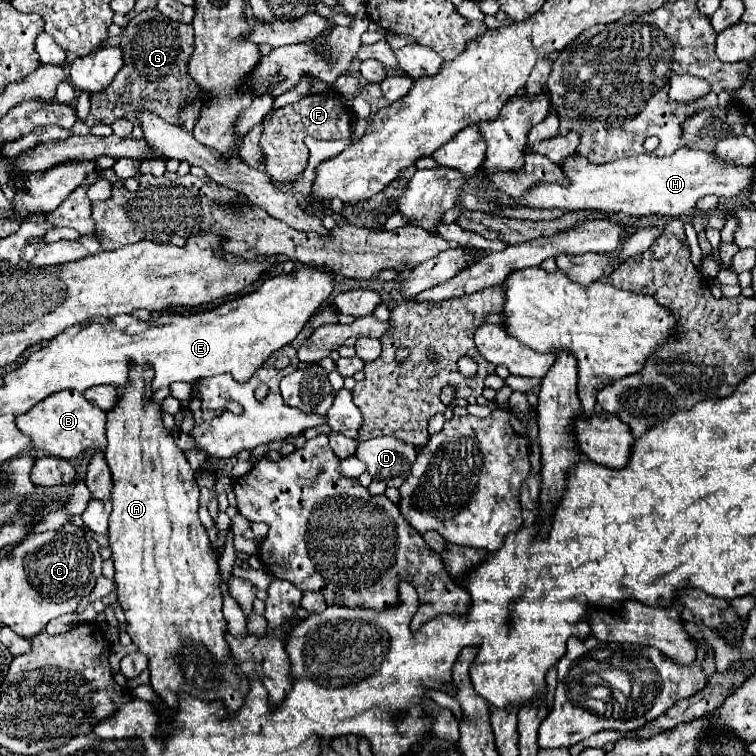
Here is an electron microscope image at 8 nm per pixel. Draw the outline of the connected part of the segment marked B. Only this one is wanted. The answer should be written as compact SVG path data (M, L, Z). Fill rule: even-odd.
M62 390L54 396L48 396L46 400L30 408L26 414L20 414L16 418L18 430L30 436L34 448L38 448L42 454L58 458L76 458L86 450L104 450L104 422L106 414L98 406L90 404L84 394L78 394L74 390Z

